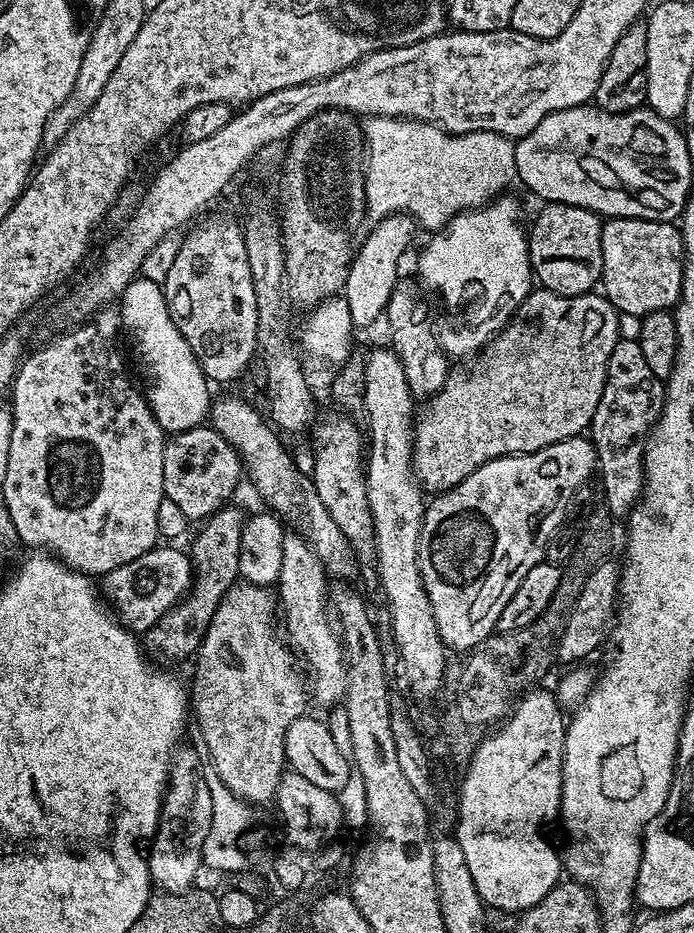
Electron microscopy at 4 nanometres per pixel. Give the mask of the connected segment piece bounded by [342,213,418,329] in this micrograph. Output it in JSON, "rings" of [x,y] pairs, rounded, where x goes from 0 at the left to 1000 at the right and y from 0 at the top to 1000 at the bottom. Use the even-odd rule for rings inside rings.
{"rings":[[[582,228],[558,232],[543,237],[536,244],[501,284],[493,310],[493,316],[504,330],[507,346],[514,353],[527,352],[555,338],[561,320],[576,300],[576,279],[602,250],[599,237]]]}

